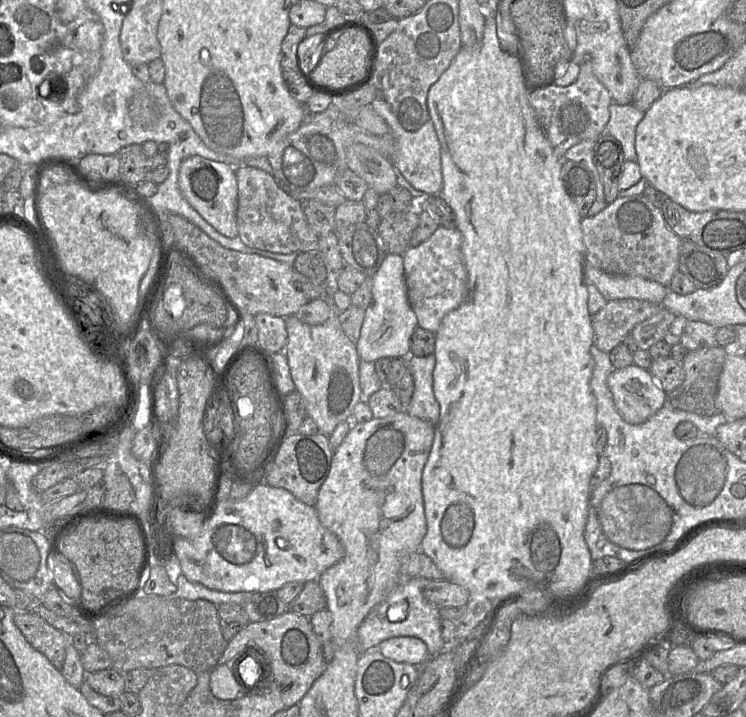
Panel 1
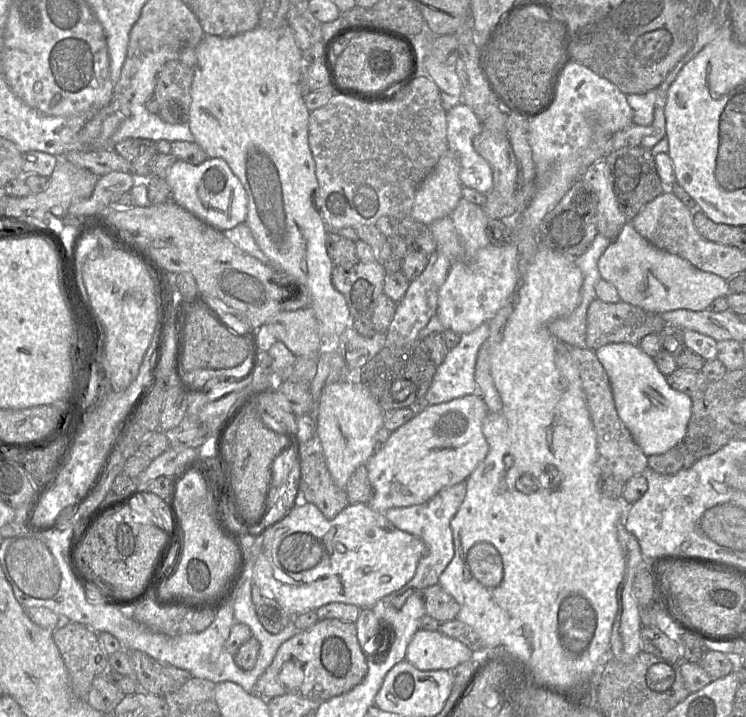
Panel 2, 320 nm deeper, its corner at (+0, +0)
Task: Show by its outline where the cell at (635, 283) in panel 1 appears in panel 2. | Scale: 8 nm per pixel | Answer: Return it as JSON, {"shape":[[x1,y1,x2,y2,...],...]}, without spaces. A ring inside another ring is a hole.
{"shape":[[630,223,608,246,598,261,601,278,613,285,624,303,662,314,679,309,707,310,713,300,730,294,728,281,694,267,687,260,660,250,643,238]]}

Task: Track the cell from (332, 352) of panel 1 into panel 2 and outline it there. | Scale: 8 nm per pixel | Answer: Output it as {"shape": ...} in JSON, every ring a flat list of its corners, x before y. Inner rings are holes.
{"shape":[[341,380,331,383,323,389,317,406,317,436,328,471,338,487,345,489,356,468,366,465,375,453,375,437,378,430,384,426,383,419,384,411,361,382]]}

